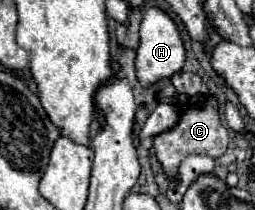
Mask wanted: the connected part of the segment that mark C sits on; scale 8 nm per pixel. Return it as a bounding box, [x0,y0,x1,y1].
[154,97,228,181]

